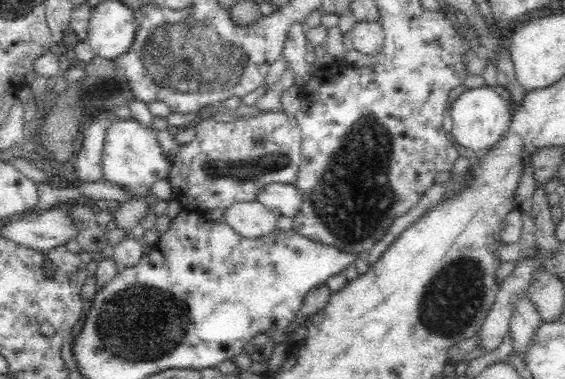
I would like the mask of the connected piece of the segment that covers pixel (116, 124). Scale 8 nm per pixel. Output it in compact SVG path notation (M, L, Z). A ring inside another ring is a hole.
M133 118L115 119L106 129L103 149L101 152L101 167L103 178L128 188L135 194L136 200L147 197L154 182L168 179L172 166L171 159L164 156L161 144L156 137L158 130L153 126L140 124Z

